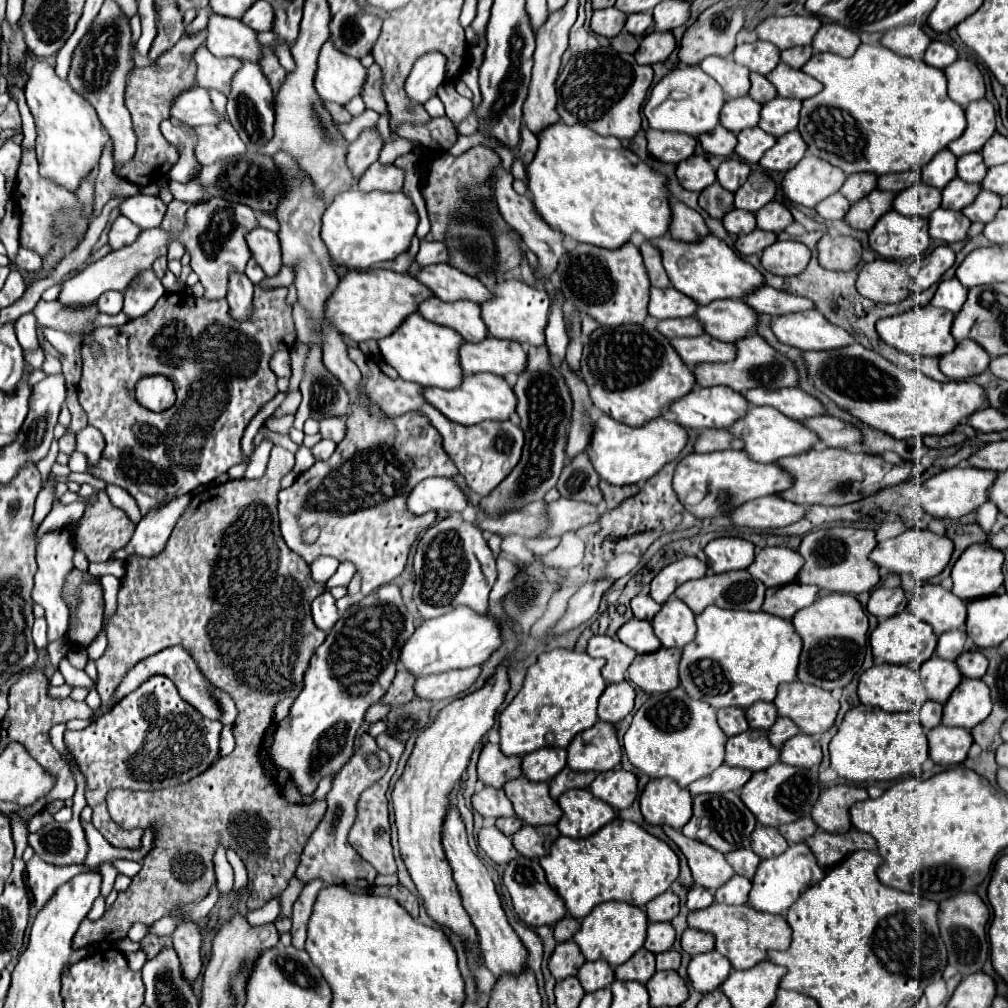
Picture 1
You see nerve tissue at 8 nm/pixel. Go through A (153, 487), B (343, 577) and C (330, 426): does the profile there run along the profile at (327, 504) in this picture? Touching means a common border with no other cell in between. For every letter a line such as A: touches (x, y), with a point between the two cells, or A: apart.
A: apart
B: touches (352, 564)
C: touches (344, 430)

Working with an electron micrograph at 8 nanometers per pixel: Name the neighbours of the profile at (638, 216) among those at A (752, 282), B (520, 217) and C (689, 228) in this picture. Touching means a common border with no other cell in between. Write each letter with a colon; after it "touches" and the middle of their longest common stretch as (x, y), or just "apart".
A: touches (659, 237)
B: touches (543, 220)
C: touches (671, 217)

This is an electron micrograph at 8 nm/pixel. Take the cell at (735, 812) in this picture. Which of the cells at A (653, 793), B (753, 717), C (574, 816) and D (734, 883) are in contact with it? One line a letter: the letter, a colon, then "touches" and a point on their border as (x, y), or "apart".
A: touches (691, 814)
B: apart
C: apart
D: apart

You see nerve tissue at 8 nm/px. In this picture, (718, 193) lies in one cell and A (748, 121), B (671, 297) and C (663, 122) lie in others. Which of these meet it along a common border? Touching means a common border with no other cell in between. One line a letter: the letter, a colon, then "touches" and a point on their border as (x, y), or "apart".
A: apart
B: apart
C: apart

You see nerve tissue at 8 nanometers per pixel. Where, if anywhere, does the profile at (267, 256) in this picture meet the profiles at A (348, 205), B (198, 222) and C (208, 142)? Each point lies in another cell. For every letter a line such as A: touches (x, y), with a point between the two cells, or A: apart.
A: apart
B: touches (247, 242)
C: apart

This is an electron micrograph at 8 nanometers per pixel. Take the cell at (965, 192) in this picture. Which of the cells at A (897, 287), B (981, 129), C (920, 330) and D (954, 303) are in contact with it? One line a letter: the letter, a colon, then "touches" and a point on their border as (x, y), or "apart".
A: apart
B: apart
C: apart
D: apart

